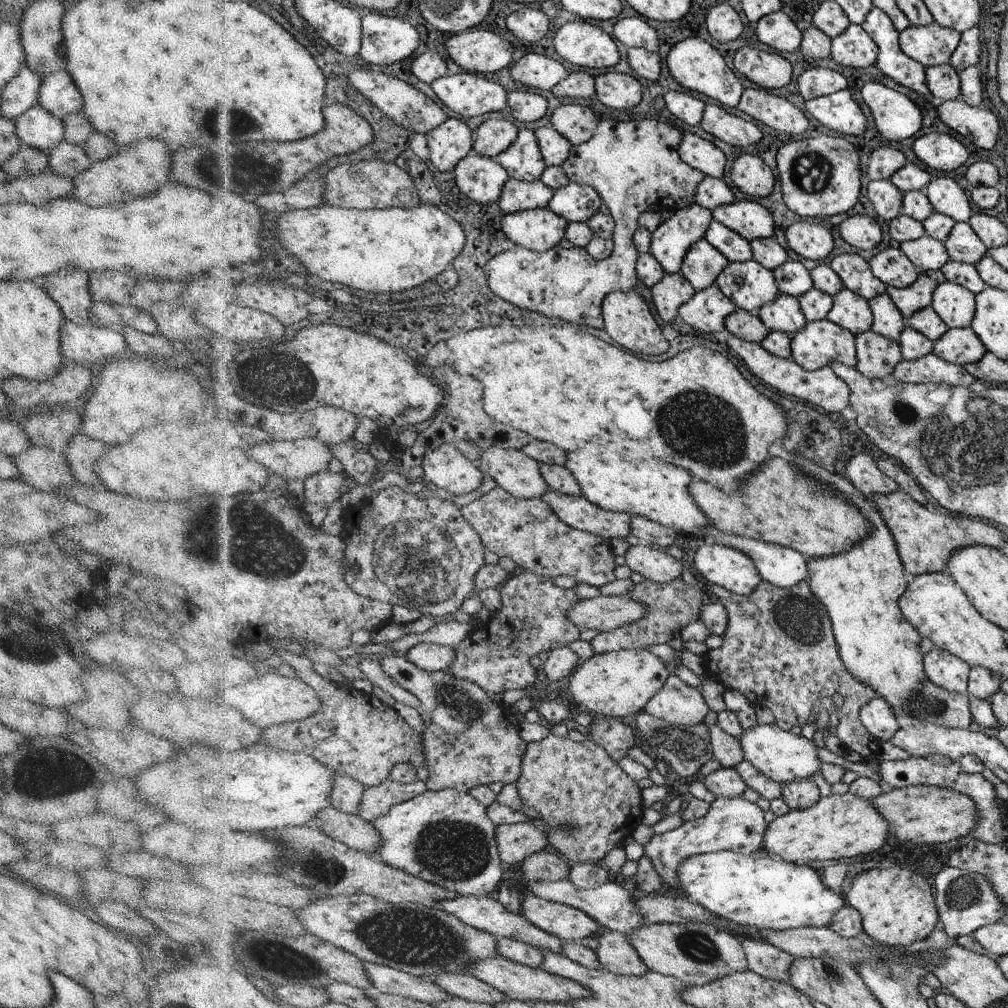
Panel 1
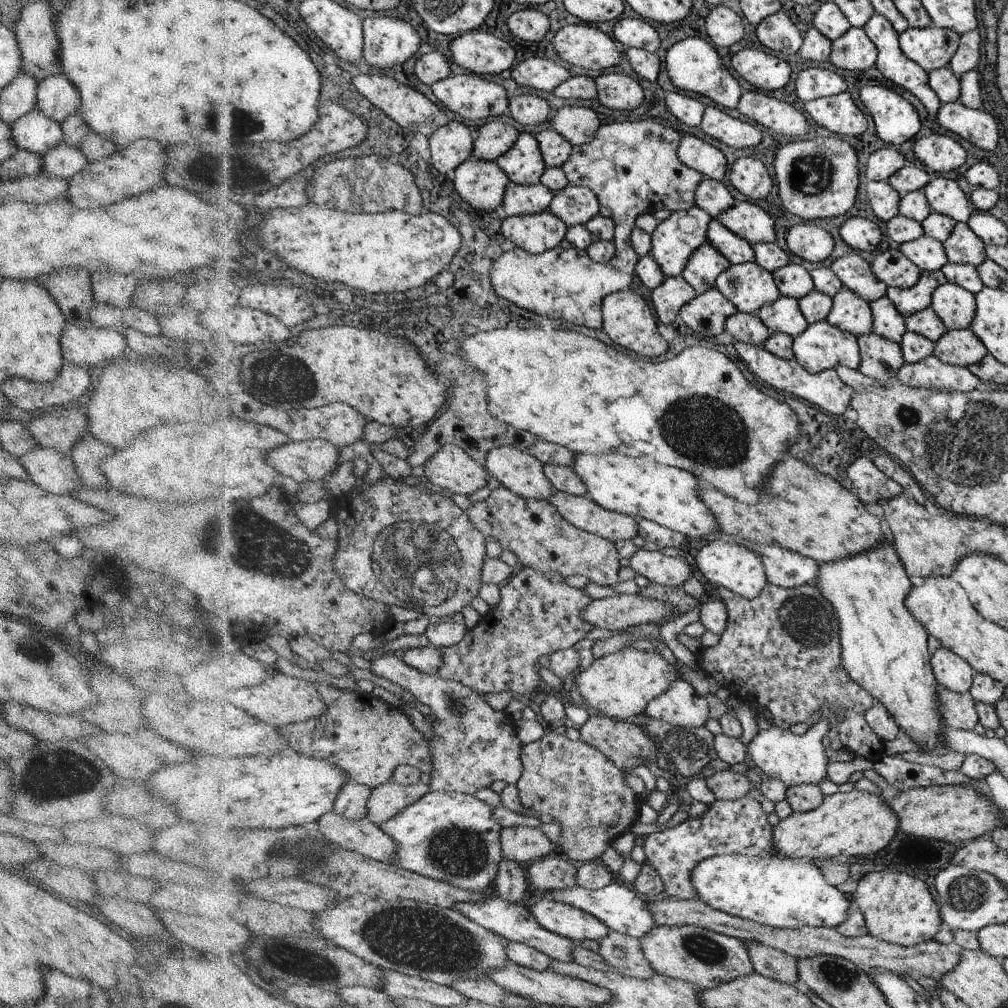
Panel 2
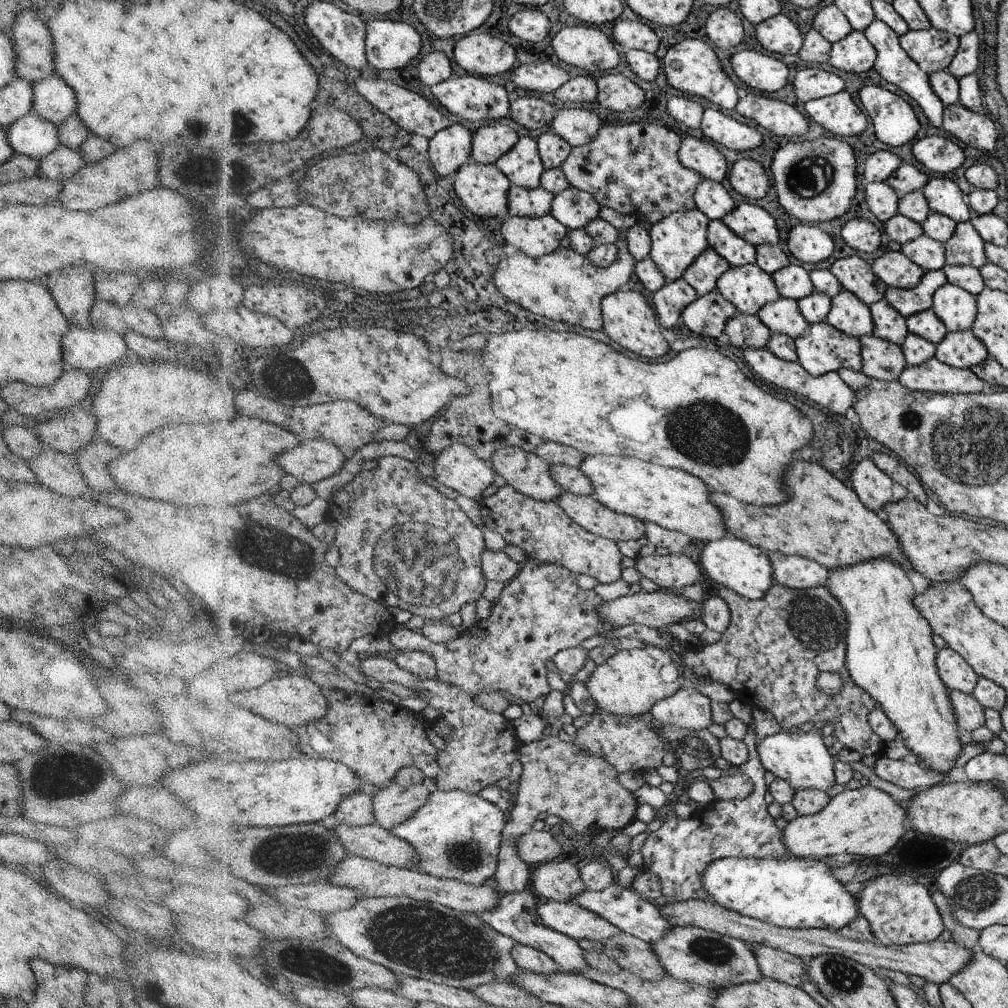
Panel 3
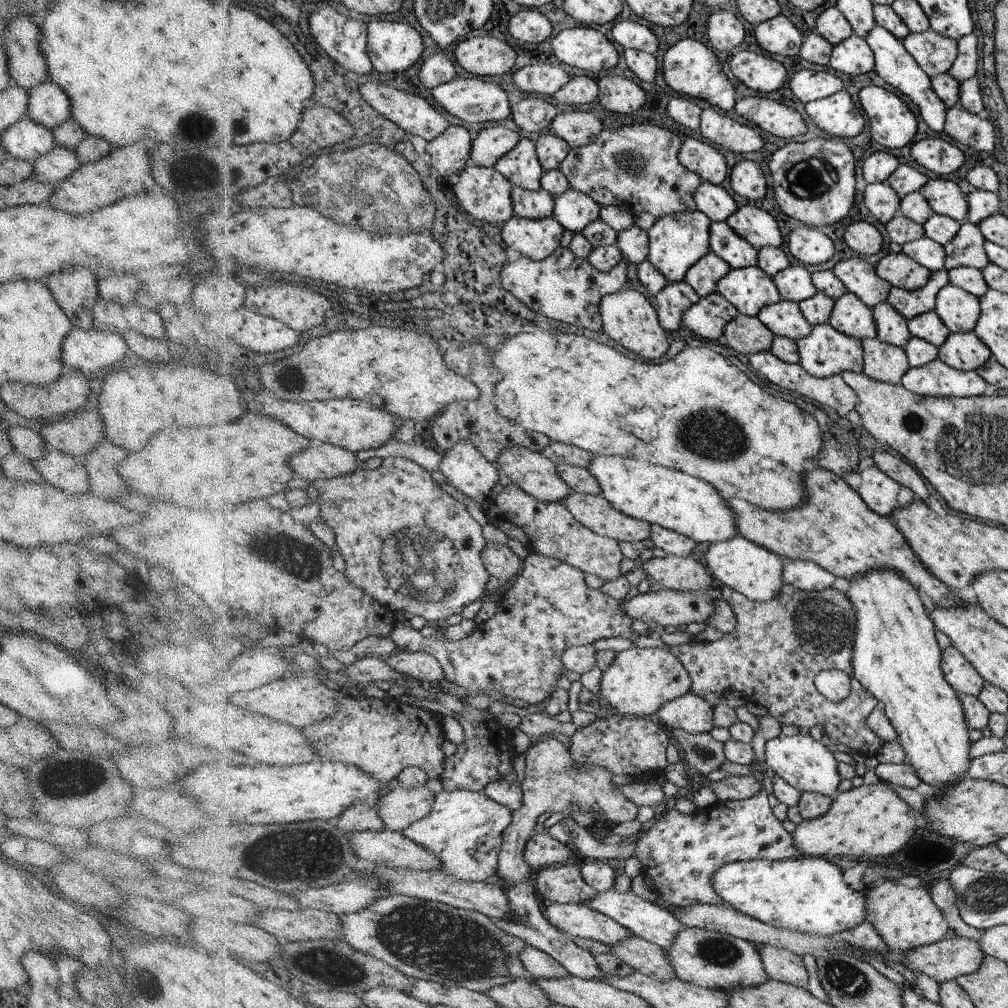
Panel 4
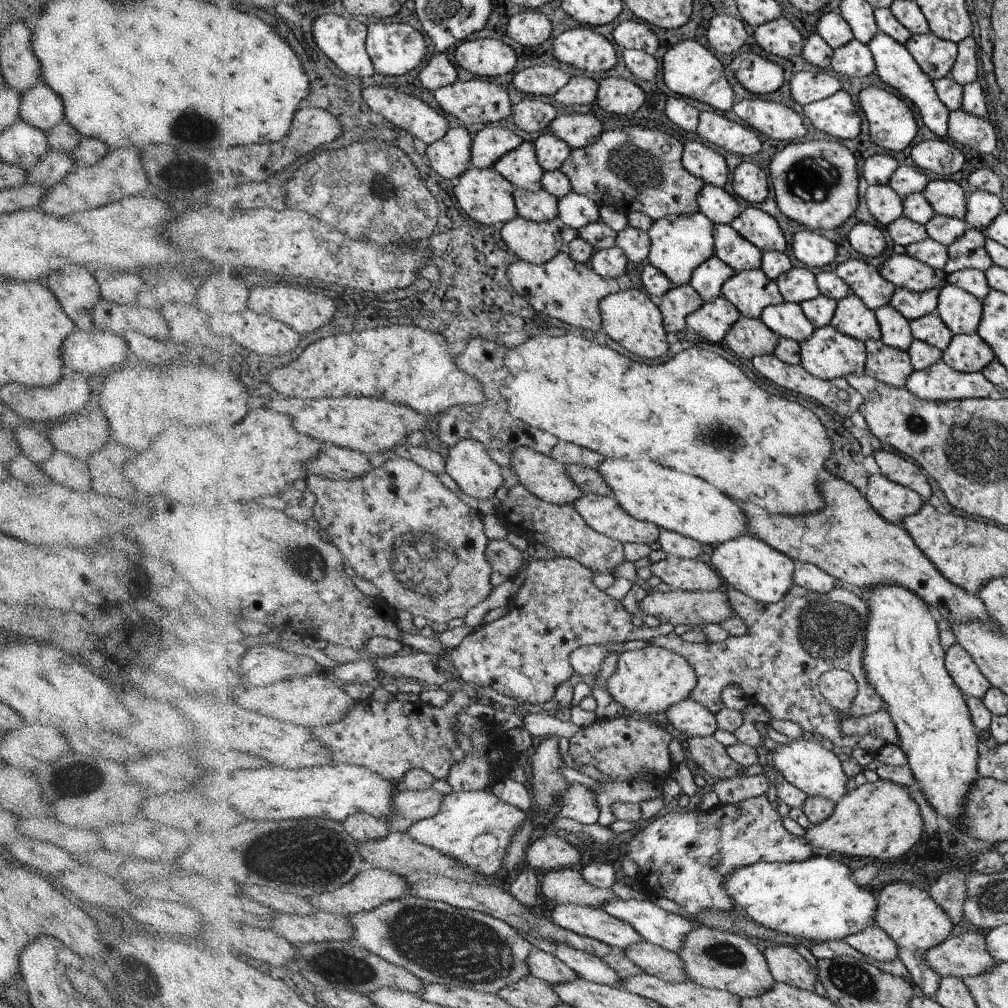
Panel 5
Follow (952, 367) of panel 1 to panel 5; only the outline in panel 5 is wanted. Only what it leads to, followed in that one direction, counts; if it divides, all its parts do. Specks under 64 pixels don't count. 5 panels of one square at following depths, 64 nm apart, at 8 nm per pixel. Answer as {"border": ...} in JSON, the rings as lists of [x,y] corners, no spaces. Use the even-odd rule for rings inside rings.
{"border":[[[943,360],[926,370],[915,371],[905,387],[914,396],[934,402],[990,399],[996,397],[998,390],[982,372],[958,372]]]}

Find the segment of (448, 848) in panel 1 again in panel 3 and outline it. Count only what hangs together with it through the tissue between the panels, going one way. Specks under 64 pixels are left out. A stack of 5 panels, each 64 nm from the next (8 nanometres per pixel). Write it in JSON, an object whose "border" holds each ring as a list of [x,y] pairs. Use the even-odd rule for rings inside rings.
{"border":[[[438,790],[432,793],[430,802],[426,804],[426,808],[422,812],[414,814],[410,820],[400,824],[393,832],[398,834],[400,838],[408,840],[412,846],[416,846],[420,860],[422,860],[418,866],[419,870],[426,870],[428,874],[440,878],[461,880],[468,884],[481,884],[493,881],[500,852],[500,842],[502,842],[502,828],[507,822],[504,811],[502,812],[498,806],[485,800],[479,794],[463,790],[450,792]]]}

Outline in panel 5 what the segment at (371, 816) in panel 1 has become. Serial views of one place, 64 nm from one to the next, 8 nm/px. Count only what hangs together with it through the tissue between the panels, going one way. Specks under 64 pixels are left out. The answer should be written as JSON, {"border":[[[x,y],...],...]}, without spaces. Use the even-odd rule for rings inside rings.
{"border":[[[431,788],[415,791],[406,789],[396,795],[396,816],[392,816],[389,824],[394,831],[406,833],[424,819],[434,818],[442,812],[446,796]]]}

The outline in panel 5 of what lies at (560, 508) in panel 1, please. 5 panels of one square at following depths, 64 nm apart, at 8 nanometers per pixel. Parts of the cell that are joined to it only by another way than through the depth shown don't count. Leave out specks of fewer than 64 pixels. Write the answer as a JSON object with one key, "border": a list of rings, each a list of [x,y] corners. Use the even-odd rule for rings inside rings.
{"border":[[[584,493],[582,499],[571,505],[579,510],[587,524],[596,532],[621,543],[638,542],[650,545],[660,538],[661,529],[658,525],[637,520],[613,496]]]}

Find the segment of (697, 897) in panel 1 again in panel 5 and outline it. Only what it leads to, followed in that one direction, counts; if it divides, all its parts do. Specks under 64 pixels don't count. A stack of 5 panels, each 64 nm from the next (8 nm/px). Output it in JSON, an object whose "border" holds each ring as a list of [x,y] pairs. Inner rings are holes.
{"border":[[[814,854],[802,862],[754,864],[736,868],[724,888],[731,894],[736,907],[754,922],[792,938],[802,938],[806,943],[841,941],[847,936],[864,932],[875,925],[879,914],[879,902],[870,887],[858,886],[852,879],[852,870],[842,862]]]}

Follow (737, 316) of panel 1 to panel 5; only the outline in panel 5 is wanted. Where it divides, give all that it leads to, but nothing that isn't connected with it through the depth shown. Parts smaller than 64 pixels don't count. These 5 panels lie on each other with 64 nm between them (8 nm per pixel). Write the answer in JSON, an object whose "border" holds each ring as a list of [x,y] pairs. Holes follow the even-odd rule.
{"border":[[[742,314],[723,342],[740,358],[752,360],[762,355],[774,355],[778,337],[762,319],[749,319]]]}

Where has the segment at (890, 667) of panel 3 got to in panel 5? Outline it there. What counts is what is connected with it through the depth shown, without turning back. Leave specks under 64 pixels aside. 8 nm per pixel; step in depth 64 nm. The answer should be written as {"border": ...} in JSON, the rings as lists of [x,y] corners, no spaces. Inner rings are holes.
{"border":[[[880,584],[860,595],[871,605],[864,672],[888,704],[900,748],[916,777],[919,790],[936,814],[956,826],[967,819],[968,795],[979,782],[978,736],[962,690],[944,670],[938,628],[924,600],[899,584]]]}

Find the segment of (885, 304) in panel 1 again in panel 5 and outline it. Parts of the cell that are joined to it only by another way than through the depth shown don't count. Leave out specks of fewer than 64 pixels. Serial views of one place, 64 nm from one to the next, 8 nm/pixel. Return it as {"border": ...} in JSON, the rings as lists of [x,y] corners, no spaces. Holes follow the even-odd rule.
{"border":[[[891,303],[875,310],[875,314],[881,326],[883,343],[892,348],[907,351],[914,342],[909,320],[902,316],[902,313],[898,312]]]}

